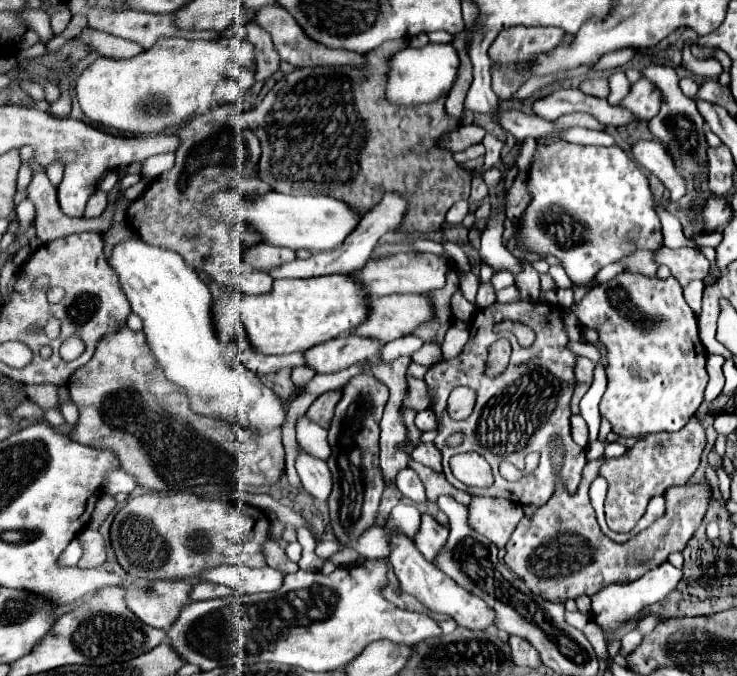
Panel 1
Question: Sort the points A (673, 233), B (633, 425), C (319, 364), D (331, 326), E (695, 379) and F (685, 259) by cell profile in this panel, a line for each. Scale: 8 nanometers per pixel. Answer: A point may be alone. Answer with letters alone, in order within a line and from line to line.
A
B E
C
D
F

